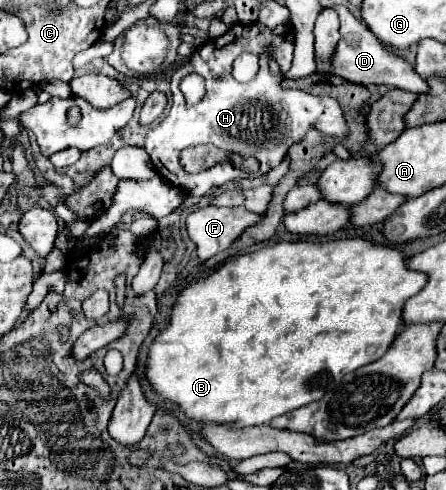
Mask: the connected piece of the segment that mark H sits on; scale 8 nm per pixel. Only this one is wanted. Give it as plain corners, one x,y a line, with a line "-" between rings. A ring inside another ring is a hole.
249,22
249,24
237,24
235,36
233,26
219,38
209,40
201,48
197,48
189,62
185,62
171,78
171,92
173,92
173,106
169,116
155,126
147,138
145,138
145,150
151,156
151,162
161,178
165,178
169,184
183,188
191,196
205,196
213,186
223,186
225,182
237,180
239,170
235,168
211,168
211,172
199,172
199,174
187,174
181,170
179,164
179,152
187,146
197,144
213,144
221,150
227,150
231,154
241,154
243,158
253,156
259,160
261,170
259,174
267,174
271,168
275,168
285,156
287,150
301,142
301,138
307,134
311,126
321,130
326,135
345,137
348,134
347,124
339,103
331,97
313,96
301,90
289,90
283,88
283,76
289,70
293,58
293,28
289,22
285,26
277,26
275,30
269,30
267,26
261,26
261,22
-
265,44
271,44
277,62
281,66
281,76
273,76
273,72
267,68
267,60
259,60
259,72
251,82
237,82
231,74
233,60
243,54
243,50
261,56
-
189,74
199,74
205,78
205,96
189,106
185,102
185,96
181,94
181,80

